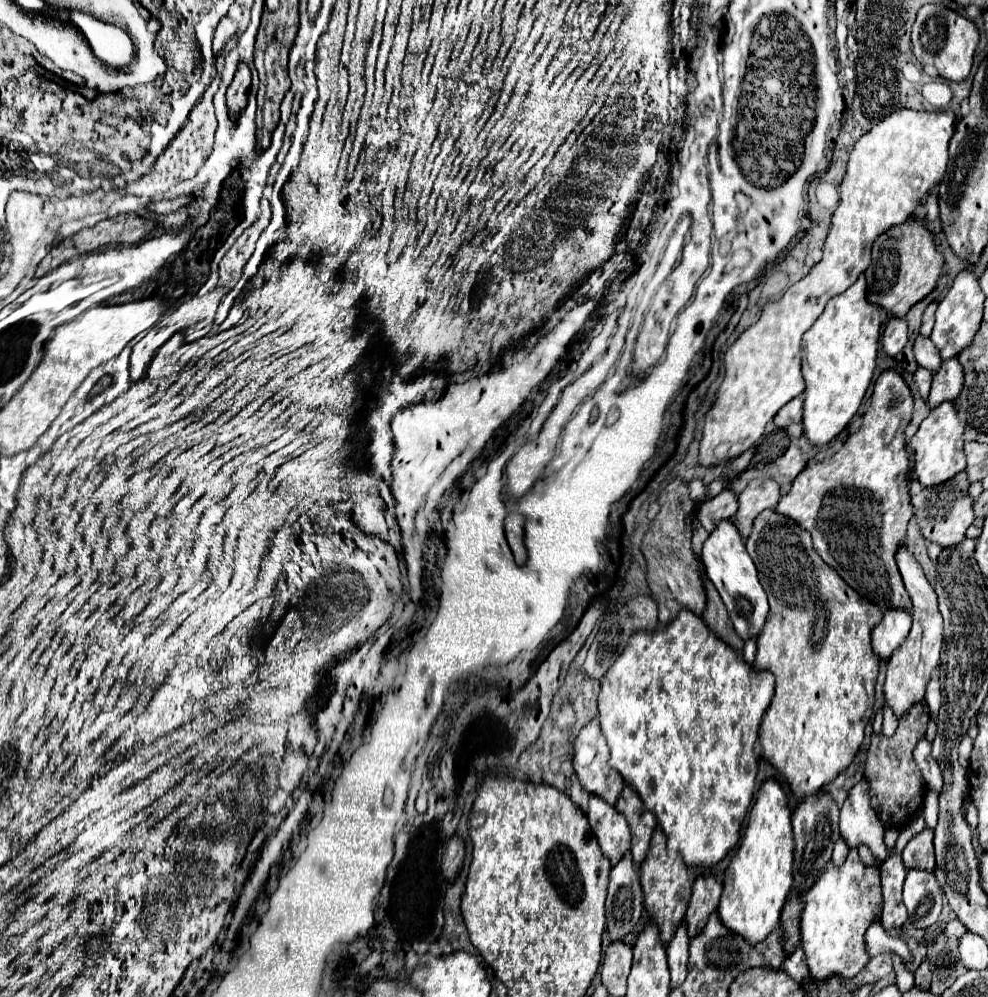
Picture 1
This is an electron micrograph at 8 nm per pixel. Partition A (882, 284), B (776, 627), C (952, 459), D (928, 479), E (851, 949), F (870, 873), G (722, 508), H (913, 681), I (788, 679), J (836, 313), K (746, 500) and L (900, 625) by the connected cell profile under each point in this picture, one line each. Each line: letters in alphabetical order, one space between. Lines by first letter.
A
B I
C D
E F
G
H
J
K
L

